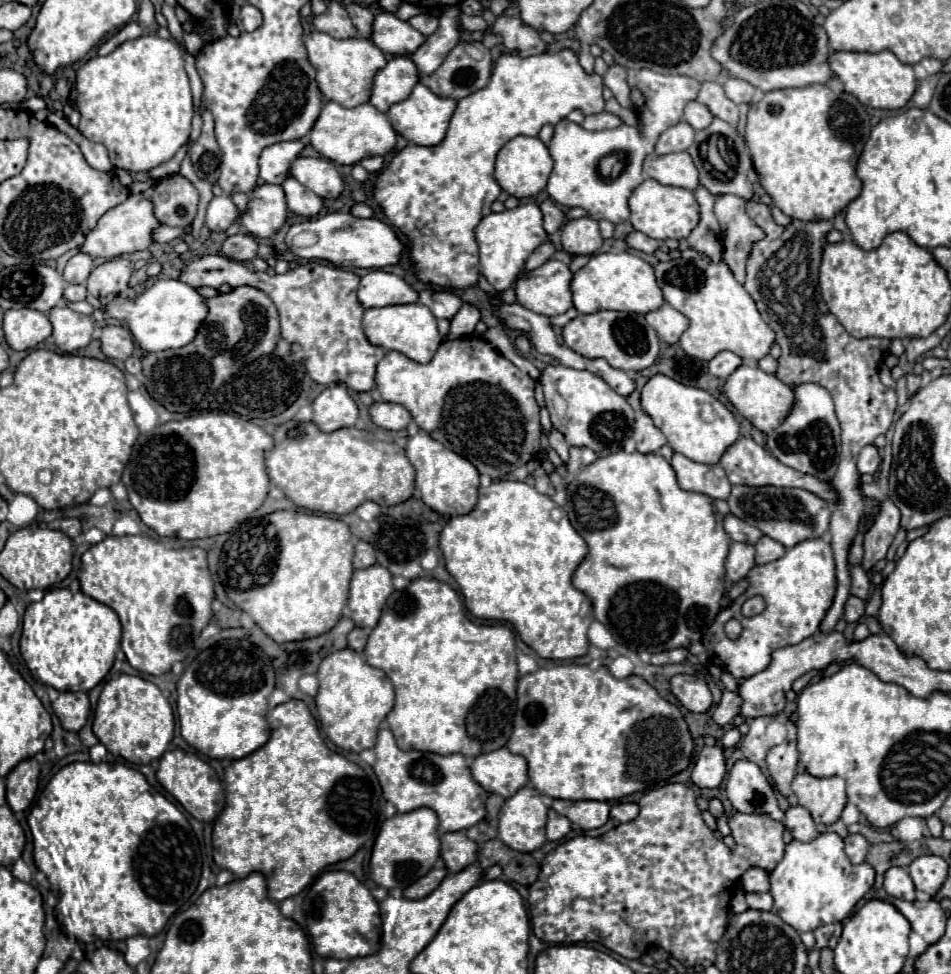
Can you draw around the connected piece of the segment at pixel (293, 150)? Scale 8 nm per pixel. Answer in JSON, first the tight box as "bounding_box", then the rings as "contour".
{"bounding_box":[258,142,304,184],"contour":[[[278,142],[262,150],[258,166],[260,166],[260,178],[268,184],[282,184],[286,180],[286,172],[290,170],[290,164],[300,156],[304,148],[304,142]]]}

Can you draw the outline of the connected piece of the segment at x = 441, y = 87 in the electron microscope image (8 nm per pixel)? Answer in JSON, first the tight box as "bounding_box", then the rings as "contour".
{"bounding_box":[424,42,492,100],"contour":[[[460,42],[450,50],[446,60],[440,64],[440,68],[436,72],[432,72],[428,78],[424,78],[424,84],[440,96],[450,96],[454,100],[460,100],[472,92],[482,90],[490,80],[490,72],[492,72],[490,50],[482,42],[476,42],[476,44],[474,42]]]}

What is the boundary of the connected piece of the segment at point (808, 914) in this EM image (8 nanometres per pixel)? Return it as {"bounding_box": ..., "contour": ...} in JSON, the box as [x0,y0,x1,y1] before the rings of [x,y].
{"bounding_box":[770,832,874,932],"contour":[[[824,832],[812,842],[792,840],[786,846],[784,858],[770,872],[770,894],[774,898],[776,914],[798,932],[812,932],[822,924],[842,922],[854,904],[874,884],[874,870],[870,864],[850,864],[844,854],[844,840],[834,832]]]}

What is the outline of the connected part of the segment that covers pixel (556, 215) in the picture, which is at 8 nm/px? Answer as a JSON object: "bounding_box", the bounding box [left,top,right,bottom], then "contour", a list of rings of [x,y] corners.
{"bounding_box":[540,200,564,234],"contour":[[[552,200],[542,202],[540,210],[542,210],[542,216],[544,216],[544,230],[548,234],[554,234],[554,224],[564,224],[564,212]]]}

